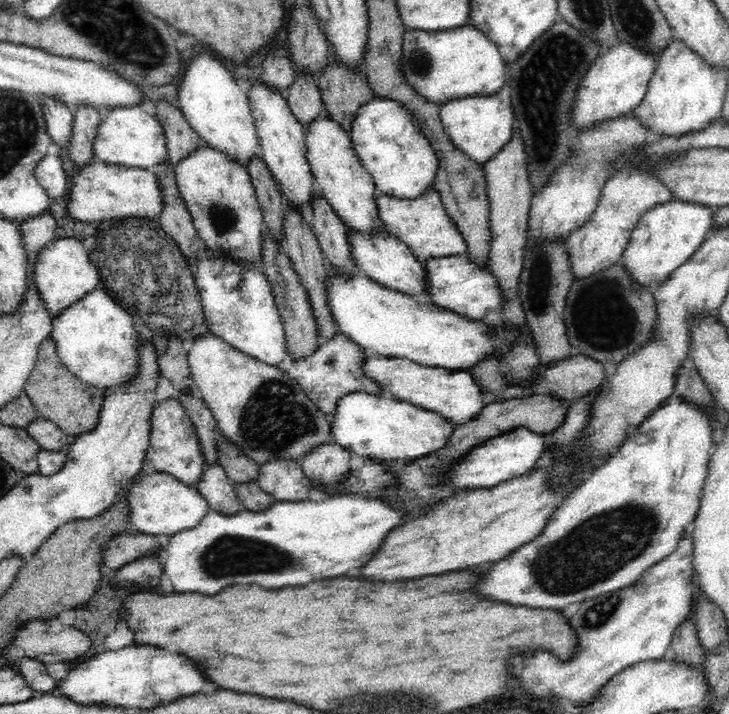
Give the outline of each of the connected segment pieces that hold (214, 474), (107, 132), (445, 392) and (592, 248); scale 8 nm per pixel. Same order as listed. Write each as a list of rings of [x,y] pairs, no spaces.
[[[220,463],[210,464],[204,476],[200,476],[198,492],[208,501],[210,511],[222,514],[234,514],[242,510],[239,498],[234,492],[233,484]]]
[[[140,106],[111,107],[109,112],[106,121],[95,129],[91,144],[98,162],[150,169],[168,161],[165,131],[155,116],[149,116]]]
[[[368,355],[361,360],[366,376],[375,379],[380,385],[380,393],[384,396],[402,399],[432,410],[447,418],[455,426],[470,422],[485,406],[481,397],[480,387],[468,371],[454,371],[444,367],[434,367],[414,362],[408,358],[394,358],[388,355]]]
[[[631,165],[613,172],[612,176],[603,183],[598,204],[590,220],[564,240],[569,270],[574,280],[585,280],[616,265],[623,256],[642,215],[653,206],[670,202],[672,199],[662,181],[657,180],[653,174],[645,172],[642,167],[638,169]]]

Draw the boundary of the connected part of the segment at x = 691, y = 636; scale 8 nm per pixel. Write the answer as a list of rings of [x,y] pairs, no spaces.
[[[688,616],[674,632],[666,657],[676,661],[700,665],[706,660],[705,650],[702,649],[696,633],[696,624],[692,616]]]

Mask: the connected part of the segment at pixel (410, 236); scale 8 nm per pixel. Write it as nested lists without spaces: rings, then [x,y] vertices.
[[[434,187],[424,190],[418,198],[412,199],[379,193],[375,196],[375,204],[378,205],[378,214],[383,221],[384,231],[407,244],[411,252],[423,263],[428,258],[466,255],[466,241],[450,219],[440,193]]]

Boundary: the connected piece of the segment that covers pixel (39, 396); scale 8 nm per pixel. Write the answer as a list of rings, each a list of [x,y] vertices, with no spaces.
[[[52,339],[43,340],[42,344],[39,344],[35,368],[27,378],[23,392],[34,403],[37,418],[50,419],[71,439],[76,435],[90,432],[98,424],[104,402],[104,390],[84,383],[62,365],[57,346]]]

